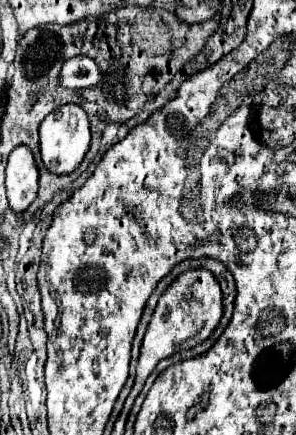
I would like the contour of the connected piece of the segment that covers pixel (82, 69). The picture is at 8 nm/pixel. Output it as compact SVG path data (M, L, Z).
M85 55L65 61L59 75L59 87L71 89L71 91L95 87L101 83L107 83L107 75L103 75L101 69L95 65L95 61Z

